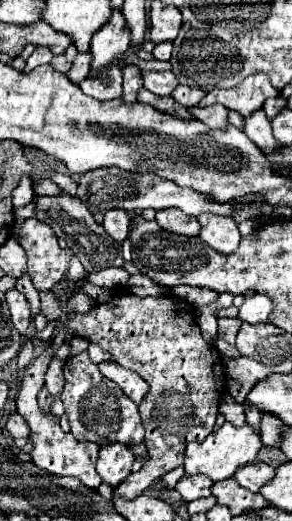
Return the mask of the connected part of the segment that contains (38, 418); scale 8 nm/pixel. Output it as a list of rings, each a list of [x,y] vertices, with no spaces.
[[[44,350],[24,372],[24,378],[22,378],[22,384],[20,384],[20,394],[16,398],[16,404],[18,404],[18,414],[22,414],[30,426],[30,440],[34,444],[34,450],[30,452],[32,456],[32,462],[36,466],[40,466],[42,470],[50,472],[50,474],[56,474],[56,476],[76,476],[84,486],[96,490],[102,480],[100,476],[96,474],[96,460],[98,460],[98,450],[100,446],[92,444],[92,442],[78,442],[70,432],[62,432],[60,424],[58,424],[58,418],[56,416],[44,416],[38,408],[38,402],[36,402],[36,396],[44,384],[44,374],[46,374],[46,368],[52,360],[52,354],[50,350]]]

